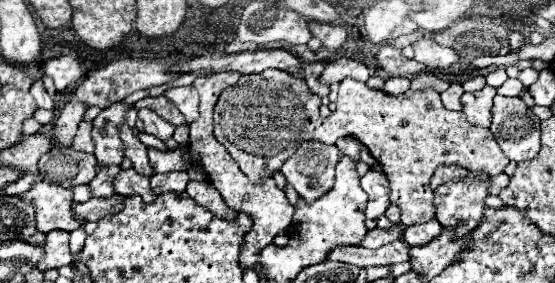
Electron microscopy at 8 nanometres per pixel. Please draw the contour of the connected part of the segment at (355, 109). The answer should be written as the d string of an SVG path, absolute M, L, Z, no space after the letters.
M282 70L242 76L216 102L214 136L250 180L272 176L304 140L314 138L324 144L336 144L338 138L352 136L384 166L390 182L390 204L400 208L400 222L406 226L424 224L434 218L430 178L438 166L456 164L470 172L496 176L508 164L492 132L468 124L460 112L446 110L440 94L434 90L390 96L368 88L364 82L346 78L340 82L334 114L320 118L320 106L321 99L310 92L304 78Z

